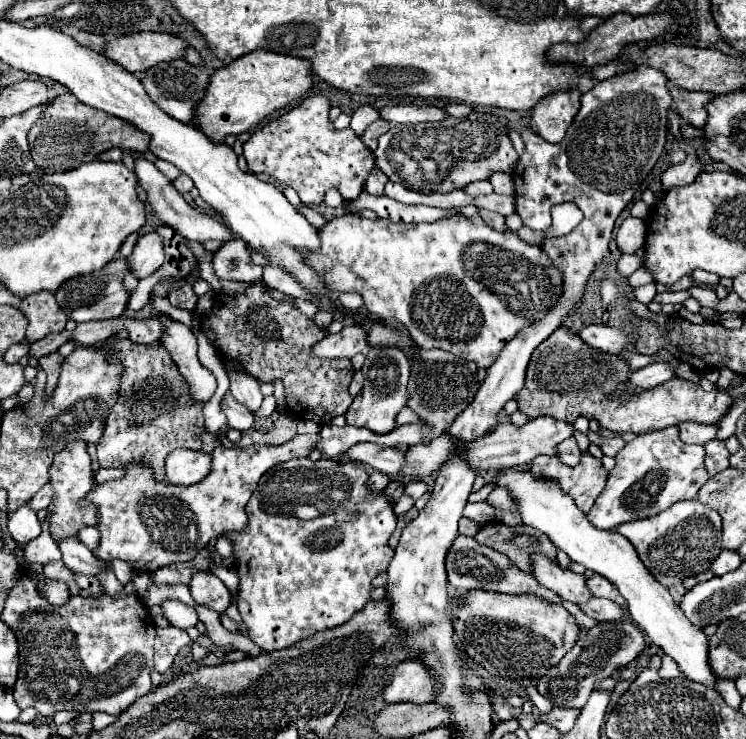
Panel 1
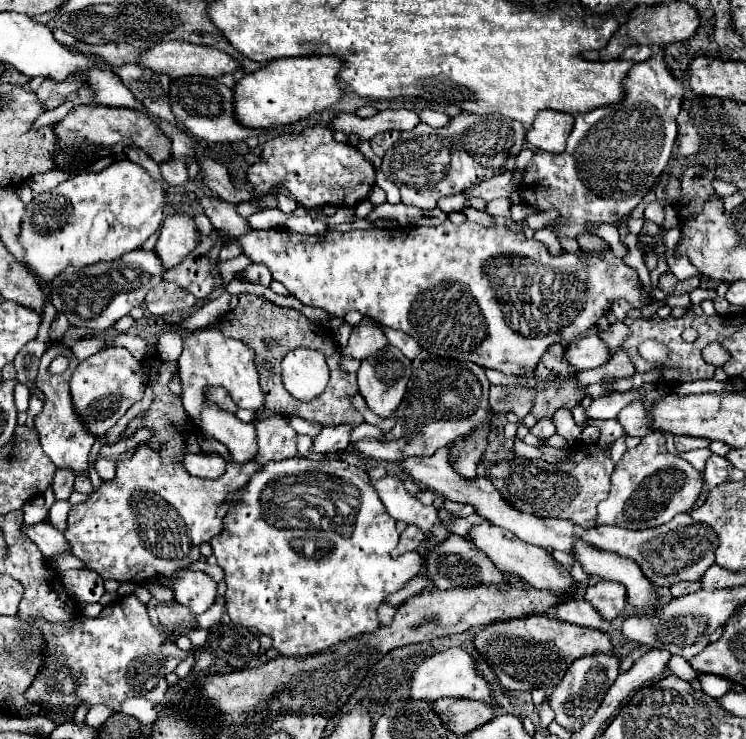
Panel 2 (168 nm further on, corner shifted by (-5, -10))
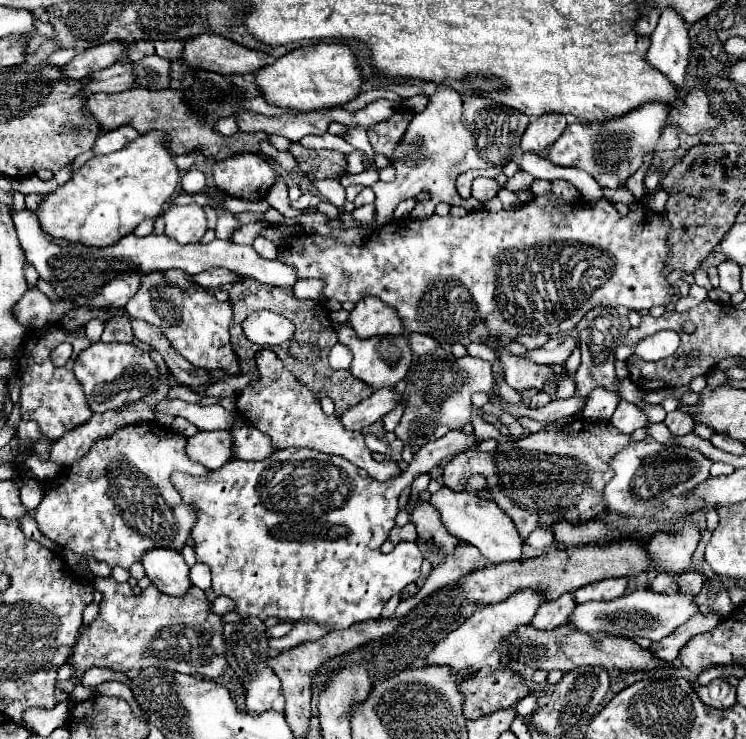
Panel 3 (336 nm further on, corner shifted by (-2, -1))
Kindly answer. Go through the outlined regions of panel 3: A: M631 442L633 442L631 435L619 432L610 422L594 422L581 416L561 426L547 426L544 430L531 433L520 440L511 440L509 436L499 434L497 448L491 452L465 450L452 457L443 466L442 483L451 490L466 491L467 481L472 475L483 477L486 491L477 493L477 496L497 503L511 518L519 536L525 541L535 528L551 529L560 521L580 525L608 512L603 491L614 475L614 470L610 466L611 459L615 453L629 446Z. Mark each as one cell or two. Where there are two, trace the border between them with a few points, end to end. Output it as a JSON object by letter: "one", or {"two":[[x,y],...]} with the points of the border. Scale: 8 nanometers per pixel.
{"A":"one"}

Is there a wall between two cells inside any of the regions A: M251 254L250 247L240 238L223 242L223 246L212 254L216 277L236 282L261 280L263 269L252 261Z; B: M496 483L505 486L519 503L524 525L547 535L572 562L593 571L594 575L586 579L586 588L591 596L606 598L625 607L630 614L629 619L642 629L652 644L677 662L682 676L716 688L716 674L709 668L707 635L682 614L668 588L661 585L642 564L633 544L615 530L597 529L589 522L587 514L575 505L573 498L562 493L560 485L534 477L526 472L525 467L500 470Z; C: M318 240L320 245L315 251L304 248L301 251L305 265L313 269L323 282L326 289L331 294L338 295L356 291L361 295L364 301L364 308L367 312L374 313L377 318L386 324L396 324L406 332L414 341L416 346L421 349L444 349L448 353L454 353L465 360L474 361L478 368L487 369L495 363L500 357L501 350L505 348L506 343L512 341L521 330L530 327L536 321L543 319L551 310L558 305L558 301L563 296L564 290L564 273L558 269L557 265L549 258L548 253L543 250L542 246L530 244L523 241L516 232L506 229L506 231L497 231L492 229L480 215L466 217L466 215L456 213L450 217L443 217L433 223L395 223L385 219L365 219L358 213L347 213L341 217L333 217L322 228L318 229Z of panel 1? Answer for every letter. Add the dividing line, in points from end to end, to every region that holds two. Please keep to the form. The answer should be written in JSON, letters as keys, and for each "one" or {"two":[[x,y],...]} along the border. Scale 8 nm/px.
{"A":"one","B":{"two":[[594,574],[597,573],[604,576],[616,587],[624,599],[625,606]]},"C":"one"}

